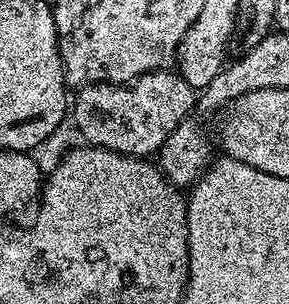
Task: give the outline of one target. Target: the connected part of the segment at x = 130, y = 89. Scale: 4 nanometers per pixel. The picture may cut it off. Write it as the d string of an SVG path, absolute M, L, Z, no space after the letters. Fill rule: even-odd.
M157 69L154 73L143 73L135 81L125 85L84 85L77 90L78 98L72 101L72 121L78 128L85 144L90 147L107 149L113 153L122 153L125 157L149 158L162 148L164 139L176 131L182 121L191 116L196 109L196 90L183 79L177 71Z

